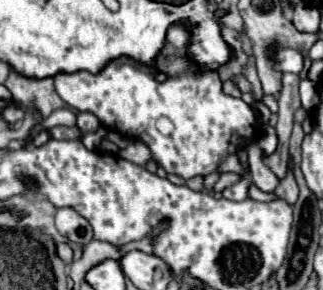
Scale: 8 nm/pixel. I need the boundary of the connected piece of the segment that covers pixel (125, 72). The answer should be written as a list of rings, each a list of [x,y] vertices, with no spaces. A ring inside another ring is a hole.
[[[173,25],[167,31],[167,43],[159,55],[157,67],[145,67],[131,59],[115,59],[97,75],[85,71],[57,75],[55,89],[69,107],[79,112],[89,111],[97,115],[103,127],[143,141],[167,173],[175,173],[183,179],[203,175],[205,187],[211,189],[219,179],[215,173],[217,165],[237,151],[237,147],[245,147],[257,139],[259,119],[245,101],[233,99],[221,91],[217,71],[201,71],[185,59],[187,43],[189,33]],[[153,71],[171,71],[171,77],[159,83]],[[159,117],[171,119],[171,137],[157,131]]]

